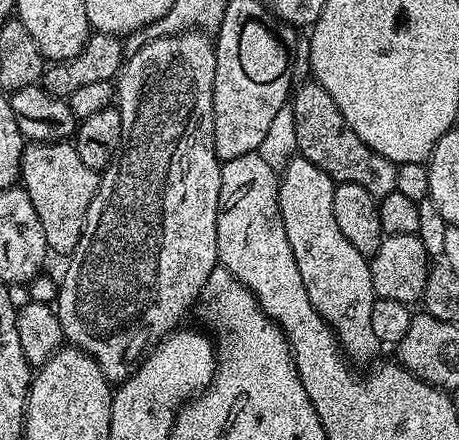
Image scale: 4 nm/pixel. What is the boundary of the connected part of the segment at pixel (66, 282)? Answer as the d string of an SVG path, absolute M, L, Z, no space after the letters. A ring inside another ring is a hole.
M190 28L180 34L172 34L159 40L151 40L139 48L139 52L126 57L115 79L115 105L121 114L121 147L104 170L100 171L101 183L87 208L79 244L68 255L69 267L65 275L60 275L55 309L64 341L70 346L84 348L92 356L103 376L111 384L120 384L137 369L142 358L153 347L160 344L168 334L182 325L181 317L185 310L193 306L193 301L202 297L205 285L213 269L219 265L217 257L217 213L219 212L219 188L221 187L221 163L215 152L213 135L213 85L215 84L215 60L217 48L208 33Z

